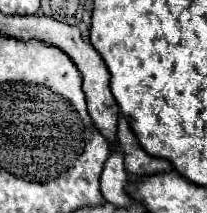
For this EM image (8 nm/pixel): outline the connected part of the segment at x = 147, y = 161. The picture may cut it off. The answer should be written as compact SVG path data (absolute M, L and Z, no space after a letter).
M120 117L120 123L118 123L118 145L124 151L124 167L126 167L126 171L136 175L136 177L174 171L170 161L160 159L160 157L152 157L140 147L136 135L130 131L130 125L126 123L124 117Z

